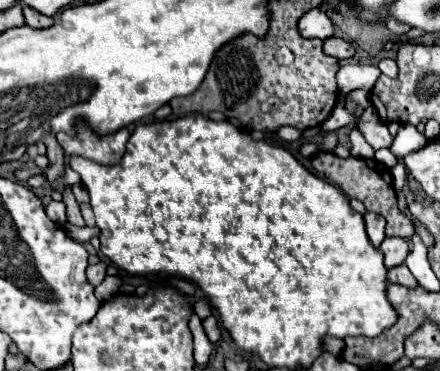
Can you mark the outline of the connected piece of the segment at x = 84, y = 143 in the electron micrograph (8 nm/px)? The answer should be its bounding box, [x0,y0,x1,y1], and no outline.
[56,123,130,165]

